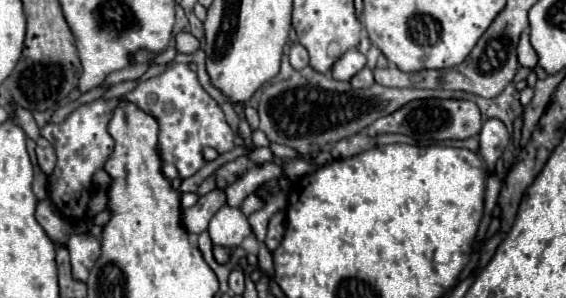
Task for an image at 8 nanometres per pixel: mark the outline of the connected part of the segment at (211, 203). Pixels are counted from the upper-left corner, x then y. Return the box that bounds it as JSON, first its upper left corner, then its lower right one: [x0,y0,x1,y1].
[181,189,225,235]

